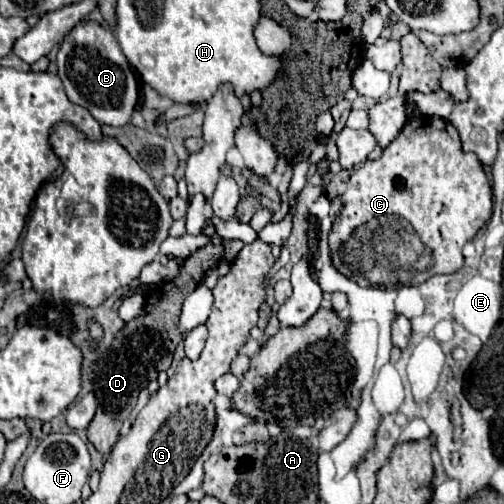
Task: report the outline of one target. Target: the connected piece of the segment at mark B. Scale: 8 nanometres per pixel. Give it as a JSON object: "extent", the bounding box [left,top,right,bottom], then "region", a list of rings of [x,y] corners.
{"extent":[57,20,139,126],"region":[[[81,20],[63,38],[57,52],[57,76],[71,102],[85,106],[101,124],[123,126],[131,120],[139,90],[135,74],[123,56],[113,28],[93,20]]]}

